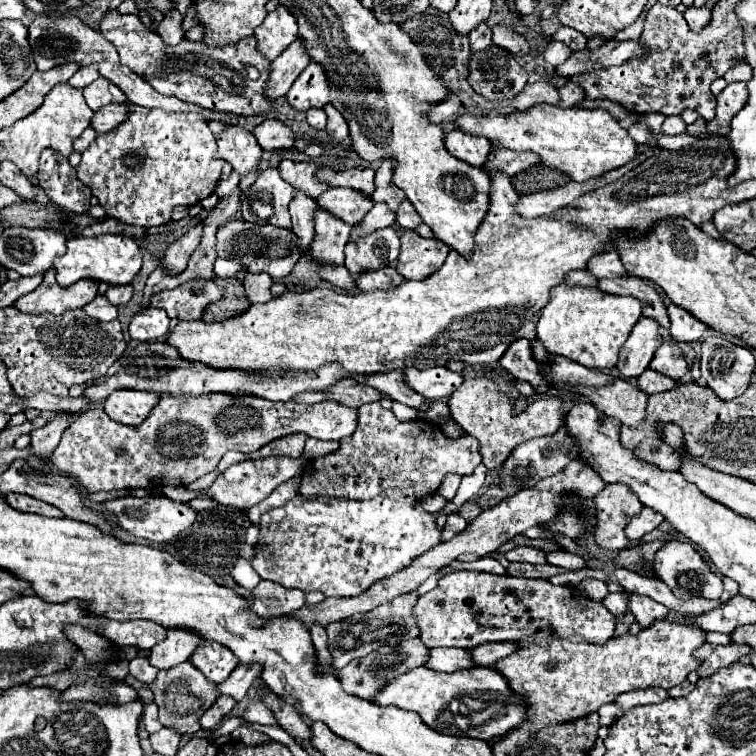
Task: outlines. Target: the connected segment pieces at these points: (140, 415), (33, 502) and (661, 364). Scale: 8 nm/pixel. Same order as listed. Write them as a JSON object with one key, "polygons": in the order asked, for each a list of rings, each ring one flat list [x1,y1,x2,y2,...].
{"polygons":[[[135,389,113,391,103,403,103,411,121,425,141,425,159,403,157,393,141,393]],[[7,493,5,495,5,501,21,511,21,513,37,513,37,515,43,515,43,517,63,517,63,513,51,505,47,505,45,501,39,501,39,499,33,499,33,497,25,497,25,495,19,495,19,493]],[[663,343,655,351,655,357,651,359,649,369,655,369,663,375,673,377,673,379,681,379,689,367,687,367,687,361,683,357,683,351,675,343]]]}

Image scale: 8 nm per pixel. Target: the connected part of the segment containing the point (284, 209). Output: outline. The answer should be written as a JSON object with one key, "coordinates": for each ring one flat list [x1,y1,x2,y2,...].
{"coordinates":[[275,167,259,173,257,181,241,195,241,219,247,223,275,225,291,229,289,203,293,201,295,189,281,179]]}

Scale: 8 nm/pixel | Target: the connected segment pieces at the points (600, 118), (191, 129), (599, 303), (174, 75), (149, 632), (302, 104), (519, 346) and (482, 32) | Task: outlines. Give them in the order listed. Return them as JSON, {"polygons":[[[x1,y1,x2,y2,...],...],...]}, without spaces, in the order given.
{"polygons":[[[539,103,527,111,517,111,507,117,497,113,487,117,463,113,457,119,457,125,467,133,479,133,487,137,501,149,535,151,541,155,547,167,559,169,579,183,601,177,603,173,619,169,621,165,627,165,639,157,633,137,603,109,559,109,549,103]],[[129,105,125,121,113,131,97,135,83,153,77,177,99,199,107,217,157,227,171,221,173,207,191,207,215,191,223,167,215,153,217,141,199,113]],[[557,285,549,305,541,311,537,321,537,337,551,355,567,357,589,369,611,369,617,365,621,345,641,317,643,309,635,297,603,293,597,287]],[[117,11,105,13,99,23,99,31,109,43,115,45,121,63,143,77,161,95,177,97,203,109,215,109,245,117,261,115,273,107,271,101,265,101,261,97,269,63,265,57,261,57,261,53,257,53,253,37,241,39,237,45,229,45,229,49,213,49,205,47,203,41,191,43,187,39,175,47,167,47,161,37,149,31,137,17,121,15]],[[86,618,80,621,80,625,107,637,111,643,115,643,119,647,135,647,139,651,149,651,149,649,153,649,153,645,161,643,163,637,167,637,165,627,161,627,159,623,153,623,153,621,143,621,143,619,127,621,127,623,107,621,103,630,98,630,96,623]],[[311,61,307,69,295,79,285,99,295,111,325,107,329,103,329,81,325,81,325,73,321,73,321,65,313,65]],[[515,341,507,351,505,357,501,357,501,367,511,373,519,381,527,381,535,393,545,395,549,393,549,383,539,375,537,363,533,361,533,355,529,353,529,341]],[[479,25,473,33,469,33,469,43,471,43,471,53,483,51,491,45,491,29,489,25]]]}

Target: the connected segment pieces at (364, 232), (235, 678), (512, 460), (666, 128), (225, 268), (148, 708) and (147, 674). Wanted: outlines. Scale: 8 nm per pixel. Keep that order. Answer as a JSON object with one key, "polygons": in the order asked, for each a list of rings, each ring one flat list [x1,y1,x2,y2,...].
{"polygons":[[[375,203,373,209,359,221,359,237,367,237,377,229,393,227,395,225,395,213,389,211,387,205]],[[251,663,251,665,237,665,233,669,233,673,219,685,219,693,221,695,231,695,237,701,241,701,249,687,255,683,255,679,261,675,261,665,259,663]],[[561,427,555,435,549,437,537,437,537,439,529,439,521,445,517,445,511,453,511,457,503,463,501,471,499,471,499,487,507,489,507,495,513,495,521,489,533,487,537,481,541,481,543,477,555,475,559,473,569,461,573,461,577,457,577,447,573,445,573,439,565,433,565,429]],[[667,117,663,123,663,133,665,135,679,135,685,131,685,121,681,117]],[[219,257,215,261,215,277,233,277,233,275,237,275,237,261]],[[141,699,141,701,143,701,143,707,145,707,143,717,141,717,143,725,145,725,145,731,147,733,157,733,161,729,159,719,157,719,157,705,153,701,149,701,149,699]],[[137,656,129,663,129,673,141,681,141,683,151,683,159,670,153,667,147,657]]]}

